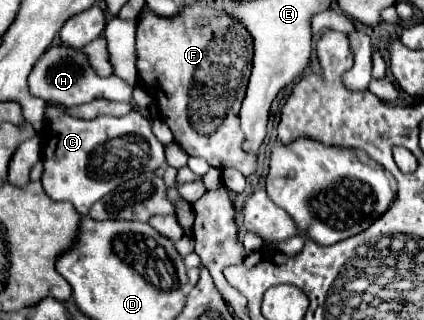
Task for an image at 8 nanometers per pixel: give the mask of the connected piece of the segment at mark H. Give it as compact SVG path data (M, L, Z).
M52 44L36 62L28 76L28 88L32 96L42 98L46 104L56 104L56 106L76 106L76 104L86 104L96 98L106 98L106 100L116 100L116 102L130 102L132 98L132 86L116 76L102 78L94 72L94 68L88 64L86 56L82 50L68 48L64 44Z

